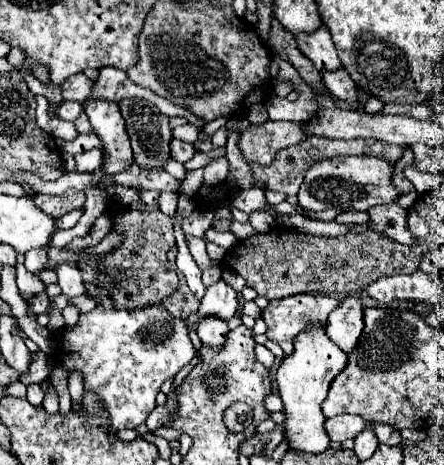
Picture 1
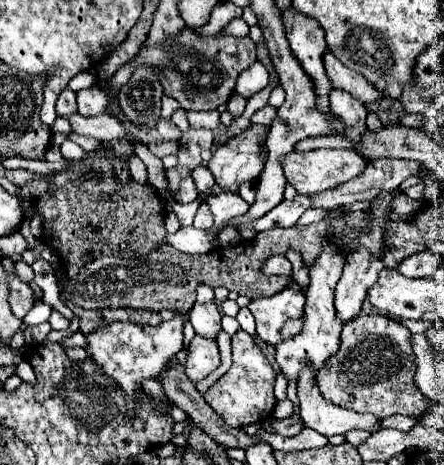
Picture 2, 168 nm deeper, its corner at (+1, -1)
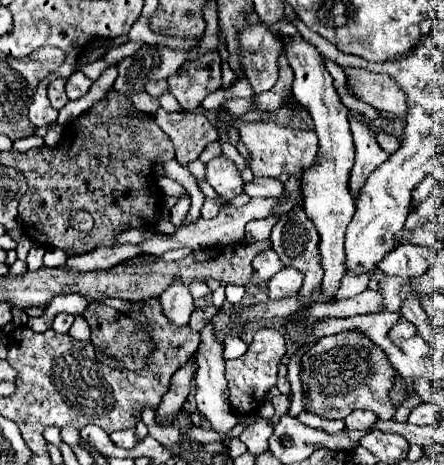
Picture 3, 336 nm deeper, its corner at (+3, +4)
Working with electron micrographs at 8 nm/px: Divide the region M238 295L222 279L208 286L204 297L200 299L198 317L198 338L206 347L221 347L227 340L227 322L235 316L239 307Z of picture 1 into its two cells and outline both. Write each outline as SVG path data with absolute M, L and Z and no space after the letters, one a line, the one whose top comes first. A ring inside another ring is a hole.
M222 279L208 286L204 297L200 299L200 308L196 311L198 321L209 319L225 320L227 323L230 318L235 316L239 307L238 295Z
M213 317L201 320L197 329L198 338L202 341L201 344L206 347L221 347L224 345L229 331L225 320Z

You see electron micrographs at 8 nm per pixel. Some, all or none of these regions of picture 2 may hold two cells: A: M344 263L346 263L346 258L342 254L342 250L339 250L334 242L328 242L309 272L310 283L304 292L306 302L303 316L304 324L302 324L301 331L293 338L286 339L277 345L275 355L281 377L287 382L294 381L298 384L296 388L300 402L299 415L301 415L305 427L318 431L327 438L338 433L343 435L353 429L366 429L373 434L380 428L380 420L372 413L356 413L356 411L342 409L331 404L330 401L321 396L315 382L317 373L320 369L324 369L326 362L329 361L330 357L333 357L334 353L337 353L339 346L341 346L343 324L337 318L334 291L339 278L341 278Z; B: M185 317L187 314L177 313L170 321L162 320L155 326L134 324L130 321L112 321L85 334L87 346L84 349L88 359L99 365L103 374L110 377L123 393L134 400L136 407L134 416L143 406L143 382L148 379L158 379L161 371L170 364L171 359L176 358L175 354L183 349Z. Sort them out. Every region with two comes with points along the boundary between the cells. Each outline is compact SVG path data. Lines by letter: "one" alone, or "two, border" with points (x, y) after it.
A: two, border (314, 376), (307, 367), (297, 377), (298, 383)
B: one

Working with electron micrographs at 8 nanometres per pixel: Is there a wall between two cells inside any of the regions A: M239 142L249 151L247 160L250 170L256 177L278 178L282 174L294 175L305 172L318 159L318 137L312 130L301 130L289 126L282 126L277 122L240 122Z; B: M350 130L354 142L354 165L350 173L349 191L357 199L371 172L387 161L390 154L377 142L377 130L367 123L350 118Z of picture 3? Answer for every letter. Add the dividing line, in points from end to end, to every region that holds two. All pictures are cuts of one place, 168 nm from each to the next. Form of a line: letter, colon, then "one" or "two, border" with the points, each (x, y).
A: one
B: one

